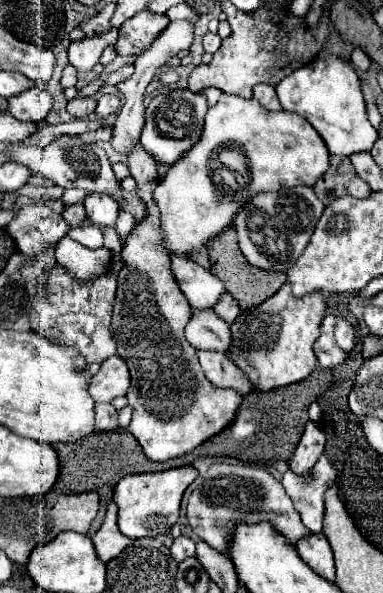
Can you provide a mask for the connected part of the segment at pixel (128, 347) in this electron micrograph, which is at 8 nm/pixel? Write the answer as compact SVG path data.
M139 144L133 156L127 156L127 166L137 182L135 192L147 206L147 218L137 222L123 242L123 268L117 272L111 328L117 340L117 354L127 362L131 372L127 400L133 406L133 418L129 432L137 438L149 460L163 462L191 452L207 438L221 432L235 418L241 394L209 384L201 372L197 350L185 340L191 308L175 284L169 256L157 252L157 240L161 240L157 204L153 202L155 180L159 178L157 164Z

